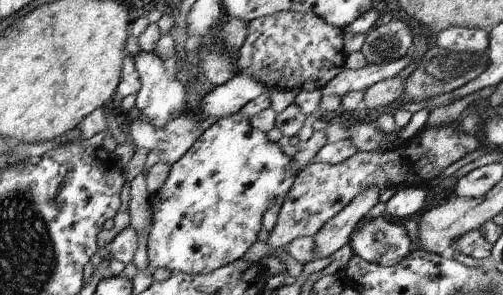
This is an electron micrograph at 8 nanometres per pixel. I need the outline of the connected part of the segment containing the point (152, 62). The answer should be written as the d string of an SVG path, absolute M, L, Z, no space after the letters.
M141 50L132 57L141 79L141 89L137 93L135 106L141 112L141 117L151 124L155 131L163 129L167 123L184 114L187 96L185 85L167 73L164 62L153 52Z

